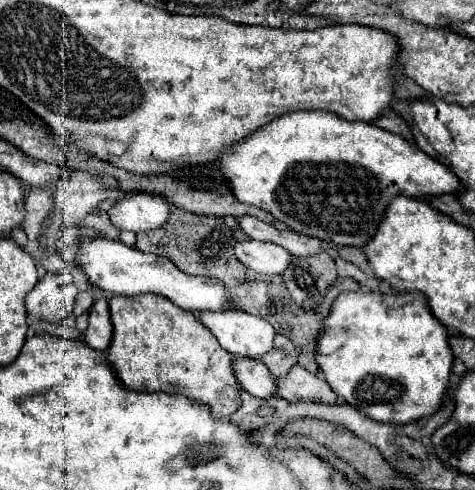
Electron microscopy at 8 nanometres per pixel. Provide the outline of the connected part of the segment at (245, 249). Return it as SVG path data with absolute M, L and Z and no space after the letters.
M242 240L234 244L236 258L258 274L284 274L290 264L290 254L274 242Z

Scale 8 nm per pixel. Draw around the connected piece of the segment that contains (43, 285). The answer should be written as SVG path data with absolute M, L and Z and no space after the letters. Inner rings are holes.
M68 270L44 272L26 298L30 322L42 318L54 324L62 324L62 320L72 314L76 296L78 288Z

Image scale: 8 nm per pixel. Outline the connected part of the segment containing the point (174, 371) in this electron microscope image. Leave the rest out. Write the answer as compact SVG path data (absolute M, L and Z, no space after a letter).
M140 294L140 298L112 296L110 314L114 332L106 354L124 386L126 382L140 382L148 392L162 390L182 394L208 406L214 418L230 418L240 408L242 388L234 378L234 358L192 312L180 310L180 306L168 302L168 298Z

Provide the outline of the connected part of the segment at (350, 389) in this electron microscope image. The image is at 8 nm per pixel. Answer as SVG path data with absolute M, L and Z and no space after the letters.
M360 290L338 294L316 346L316 362L340 398L378 422L396 424L408 424L422 416L432 416L442 406L452 360L454 354L448 346L448 332L440 322L436 322L434 314L428 310L424 294L420 292L394 292L392 304L390 294L380 292Z

